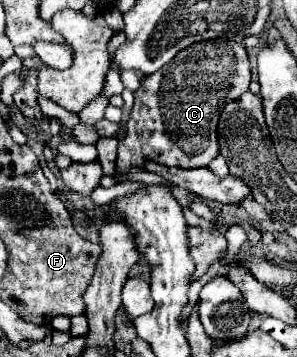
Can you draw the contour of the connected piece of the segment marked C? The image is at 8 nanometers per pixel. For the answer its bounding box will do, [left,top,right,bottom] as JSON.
[115,40,251,184]

